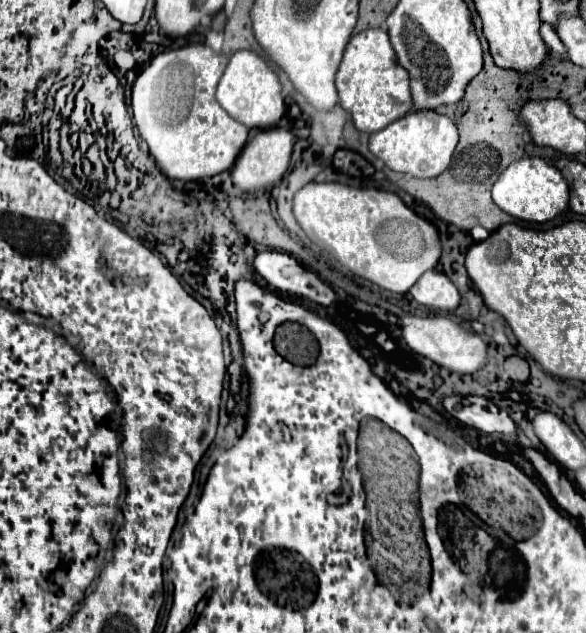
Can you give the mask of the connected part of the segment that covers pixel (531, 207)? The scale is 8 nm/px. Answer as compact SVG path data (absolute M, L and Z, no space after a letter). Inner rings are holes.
M522 157L510 163L492 187L492 201L508 215L528 221L528 223L546 223L554 219L568 205L568 183L562 179L562 173L540 157Z

